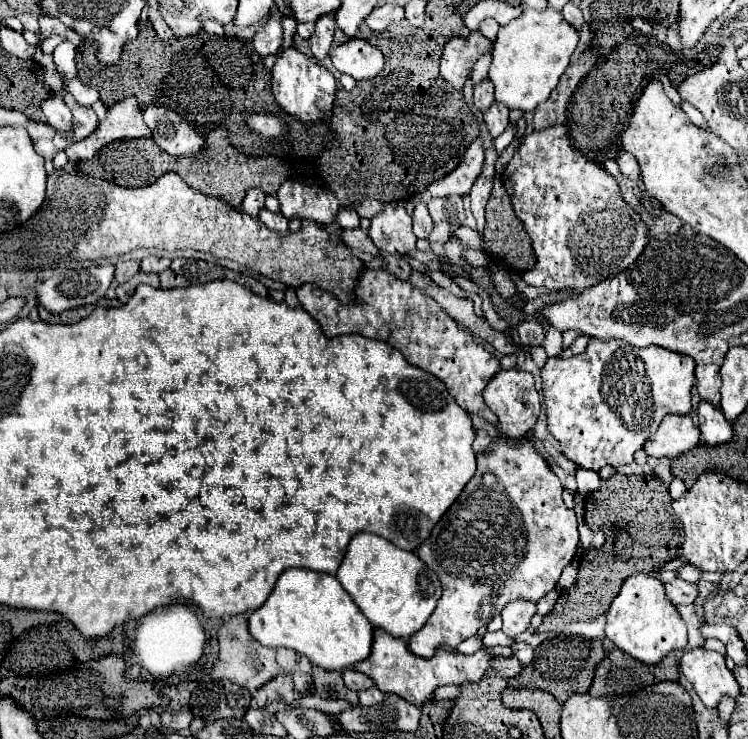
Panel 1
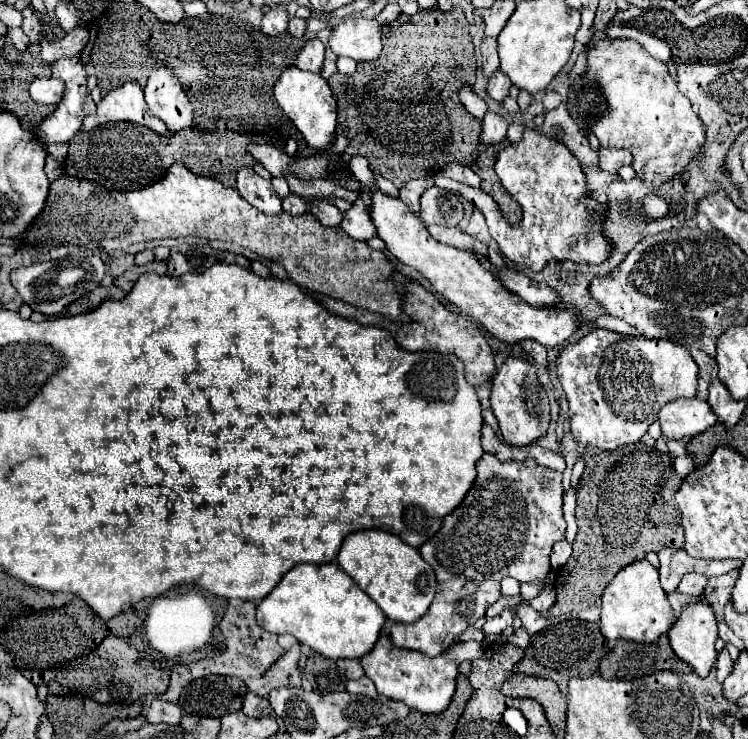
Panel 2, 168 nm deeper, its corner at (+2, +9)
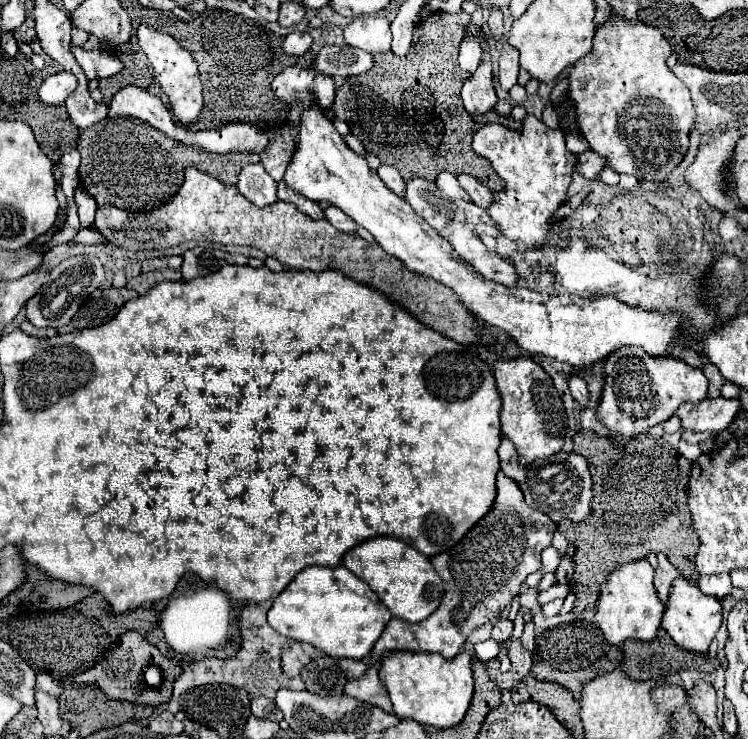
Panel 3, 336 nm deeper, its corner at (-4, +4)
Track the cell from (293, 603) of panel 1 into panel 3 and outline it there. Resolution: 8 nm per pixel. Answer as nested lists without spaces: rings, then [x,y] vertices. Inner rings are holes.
[[[338,565],[334,569],[330,569],[330,567],[302,569],[302,573],[298,573],[298,577],[294,577],[294,581],[274,599],[274,603],[268,611],[268,621],[270,621],[272,629],[276,629],[278,633],[282,633],[284,637],[290,637],[294,641],[310,643],[316,649],[320,649],[326,655],[336,657],[336,659],[342,659],[342,657],[364,659],[364,657],[368,657],[372,653],[374,643],[378,641],[378,637],[382,635],[382,631],[390,619],[392,619],[392,615],[386,609],[386,605],[372,593],[372,589],[362,579],[358,579],[344,565]]]

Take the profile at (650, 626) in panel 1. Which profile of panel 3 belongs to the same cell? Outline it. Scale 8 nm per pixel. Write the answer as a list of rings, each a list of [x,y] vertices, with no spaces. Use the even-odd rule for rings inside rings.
[[[640,559],[616,569],[606,579],[596,605],[596,623],[610,645],[624,643],[626,639],[652,641],[662,625],[664,609],[666,607],[654,589],[654,569],[646,559]]]

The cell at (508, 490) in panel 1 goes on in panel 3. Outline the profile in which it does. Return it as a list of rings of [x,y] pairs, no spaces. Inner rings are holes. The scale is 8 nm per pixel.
[[[500,471],[496,477],[496,499],[490,513],[486,513],[486,517],[482,517],[482,521],[478,521],[478,525],[474,525],[474,529],[470,529],[470,533],[466,533],[456,547],[430,559],[448,589],[440,607],[420,623],[406,623],[392,617],[382,637],[374,643],[372,664],[366,675],[348,681],[344,693],[378,705],[390,713],[392,703],[379,678],[379,663],[384,651],[428,651],[440,653],[444,659],[454,659],[466,637],[482,623],[494,621],[498,613],[510,605],[524,579],[542,569],[540,553],[552,545],[554,531],[556,523],[544,513],[530,509],[522,497],[522,489],[518,489],[518,485],[514,485],[514,481]]]

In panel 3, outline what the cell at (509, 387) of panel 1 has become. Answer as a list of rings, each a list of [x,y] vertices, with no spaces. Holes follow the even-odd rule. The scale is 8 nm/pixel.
[[[530,357],[496,361],[494,377],[502,397],[502,433],[518,449],[520,465],[530,465],[536,459],[546,459],[552,453],[558,453],[566,437],[566,415],[562,399],[554,389],[552,379],[542,371],[542,367],[534,363]]]

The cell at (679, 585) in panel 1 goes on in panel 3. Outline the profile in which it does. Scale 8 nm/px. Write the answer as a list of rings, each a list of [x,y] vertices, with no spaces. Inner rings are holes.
[[[720,573],[720,575],[710,575],[710,577],[698,577],[698,589],[704,593],[704,595],[714,595],[714,597],[724,597],[730,593],[732,589],[732,583],[730,583],[730,577],[728,573]]]

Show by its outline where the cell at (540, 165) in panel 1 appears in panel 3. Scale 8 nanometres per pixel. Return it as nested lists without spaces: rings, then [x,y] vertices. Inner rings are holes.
[[[526,115],[522,135],[506,129],[504,125],[484,125],[474,133],[472,147],[480,149],[480,155],[484,155],[492,163],[498,177],[506,183],[502,191],[494,193],[492,203],[486,207],[486,213],[490,215],[490,219],[494,221],[498,231],[502,235],[506,235],[508,239],[512,239],[514,243],[518,243],[520,249],[538,249],[544,245],[554,245],[558,249],[564,249],[568,245],[570,237],[562,229],[556,231],[558,223],[552,221],[552,217],[556,217],[558,209],[566,203],[566,191],[572,183],[572,173],[574,173],[574,163],[576,163],[576,159],[572,159],[572,157],[576,157],[576,155],[572,155],[566,149],[562,129],[550,129],[534,115]]]

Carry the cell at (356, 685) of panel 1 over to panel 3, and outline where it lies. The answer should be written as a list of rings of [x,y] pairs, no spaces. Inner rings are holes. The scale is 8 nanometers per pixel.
[[[340,659],[338,663],[340,663],[340,667],[342,667],[342,671],[346,673],[346,677],[348,677],[348,679],[358,679],[358,677],[362,677],[362,675],[366,673],[366,669],[368,669],[366,661],[354,661],[354,659]]]

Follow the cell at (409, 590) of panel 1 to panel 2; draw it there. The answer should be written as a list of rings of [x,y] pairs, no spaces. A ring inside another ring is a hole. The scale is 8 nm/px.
[[[384,530],[354,532],[344,538],[338,552],[340,568],[384,610],[390,622],[416,622],[422,618],[436,594],[436,578],[432,566],[420,552],[400,540],[400,536]]]

